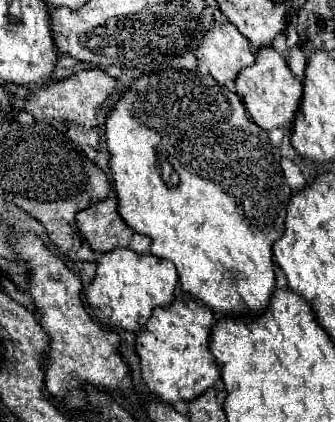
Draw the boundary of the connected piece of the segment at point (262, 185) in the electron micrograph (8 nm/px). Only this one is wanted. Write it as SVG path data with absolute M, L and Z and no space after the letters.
M178 67L164 69L162 73L154 73L150 77L138 79L134 85L130 85L130 89L126 93L122 93L116 107L108 113L106 143L108 143L108 151L112 155L110 169L114 173L114 185L118 191L118 211L120 211L122 219L136 233L152 237L152 255L156 255L160 259L168 259L176 265L182 289L186 293L198 297L206 305L210 305L220 315L232 315L232 317L262 315L270 305L272 293L276 291L276 273L274 273L276 265L274 265L272 245L284 235L284 219L286 219L286 209L288 209L292 191L280 169L280 157L282 157L280 149L270 143L268 133L264 129L260 129L256 123L250 121L246 107L242 105L242 99L228 87L218 85L216 79L210 75L202 75L202 73L194 73L190 69L178 69Z

